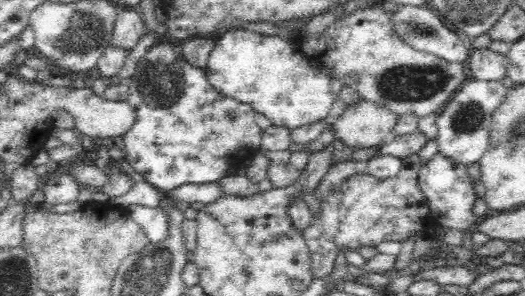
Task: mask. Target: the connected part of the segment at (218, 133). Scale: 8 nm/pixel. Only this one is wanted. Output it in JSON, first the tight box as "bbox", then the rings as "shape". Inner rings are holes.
{"bbox":[123,40,263,191],"shape":[[[168,40],[157,43],[155,47],[151,47],[143,57],[141,61],[137,63],[137,69],[133,73],[132,77],[128,81],[128,97],[126,102],[130,104],[136,115],[135,124],[131,129],[123,135],[123,143],[125,144],[124,155],[129,163],[135,169],[135,172],[141,174],[145,181],[154,185],[159,190],[172,191],[181,184],[203,184],[214,183],[221,180],[223,177],[228,176],[230,170],[237,171],[244,167],[253,157],[259,153],[261,149],[263,130],[255,123],[255,110],[246,103],[241,103],[239,100],[227,97],[221,92],[217,91],[207,79],[207,74],[204,69],[199,69],[190,63],[187,63],[180,52],[177,50],[178,46],[175,42]]]}

